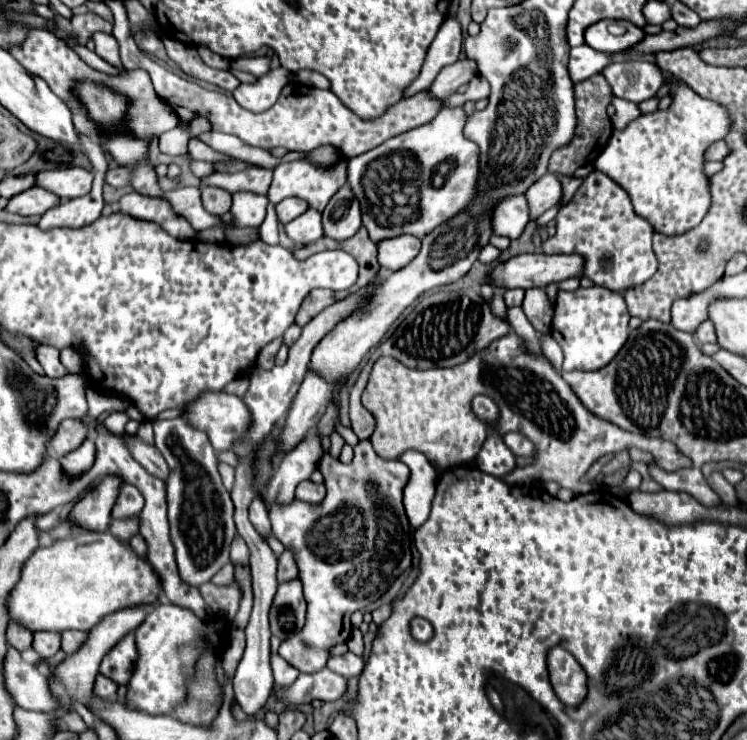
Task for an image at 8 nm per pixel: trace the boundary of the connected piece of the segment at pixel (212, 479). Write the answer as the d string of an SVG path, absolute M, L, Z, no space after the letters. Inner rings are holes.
M183 417L171 421L155 421L155 445L169 465L167 507L169 529L175 547L175 559L181 579L193 587L201 587L229 563L229 547L237 533L233 521L233 501L223 487L217 471L217 455L203 431L195 431Z

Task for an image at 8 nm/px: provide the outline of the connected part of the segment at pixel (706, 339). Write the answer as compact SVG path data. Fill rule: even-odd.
M703 321L701 327L697 327L695 331L695 337L699 343L715 343L715 329L713 329L713 323L711 321Z

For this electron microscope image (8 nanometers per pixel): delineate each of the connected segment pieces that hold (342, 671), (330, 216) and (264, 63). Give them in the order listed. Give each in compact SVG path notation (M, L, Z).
M345 653L341 657L331 657L327 667L337 673L337 675L343 675L343 677L355 677L355 675L361 675L363 671L363 659L355 653Z
M349 185L337 191L323 211L323 231L335 241L345 241L361 227L361 209Z
M269 55L267 57L239 57L233 61L233 69L249 71L253 75L265 75L269 71Z

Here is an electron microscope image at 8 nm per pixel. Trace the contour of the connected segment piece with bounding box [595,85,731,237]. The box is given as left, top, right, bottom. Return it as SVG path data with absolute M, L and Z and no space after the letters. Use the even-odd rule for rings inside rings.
M677 85L669 109L655 111L651 115L639 115L625 129L613 131L605 151L595 161L595 169L609 175L615 183L619 183L629 193L635 213L647 219L655 231L669 237L683 235L685 231L697 227L711 207L709 177L703 171L705 151L711 143L725 139L729 127L731 127L731 117L725 107L721 107L715 101L703 99L687 85Z

